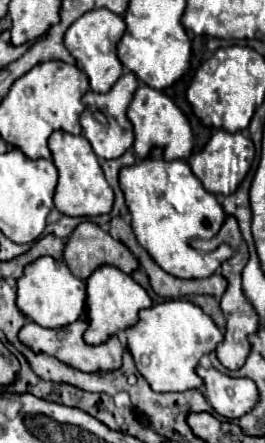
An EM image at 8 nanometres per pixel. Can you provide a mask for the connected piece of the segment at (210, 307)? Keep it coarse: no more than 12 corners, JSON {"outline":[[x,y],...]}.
{"outline":[[194,296],[194,304],[224,330],[226,320],[216,298]]}

